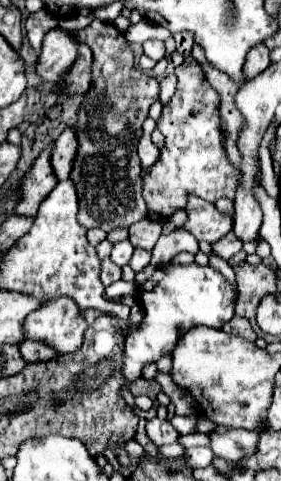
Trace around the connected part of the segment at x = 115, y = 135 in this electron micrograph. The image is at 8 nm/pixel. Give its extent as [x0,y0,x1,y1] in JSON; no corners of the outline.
[69,21,159,229]

